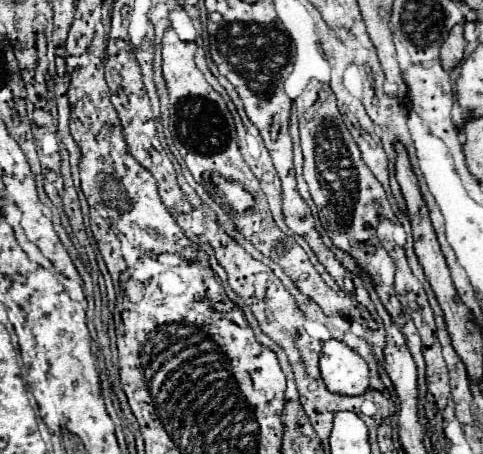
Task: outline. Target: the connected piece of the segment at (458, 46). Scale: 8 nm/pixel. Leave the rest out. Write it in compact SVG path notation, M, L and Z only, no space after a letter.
M456 24L448 38L444 40L442 44L442 50L440 50L440 62L446 70L452 70L460 60L462 60L462 54L464 54L464 46L466 46L466 40L464 40L464 30L462 30L462 24Z

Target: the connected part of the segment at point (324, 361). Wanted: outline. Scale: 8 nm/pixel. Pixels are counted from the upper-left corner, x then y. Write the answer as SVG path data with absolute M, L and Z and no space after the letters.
M326 340L320 352L320 372L330 392L358 396L368 388L368 366L362 356L340 340Z

